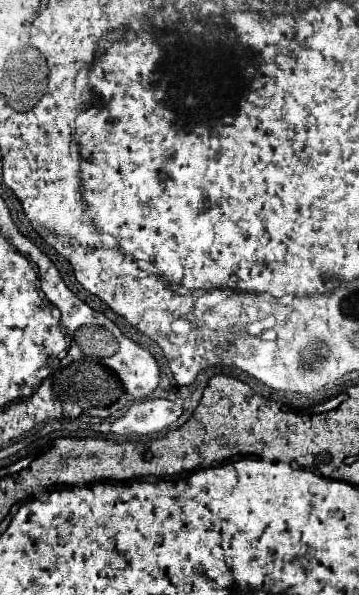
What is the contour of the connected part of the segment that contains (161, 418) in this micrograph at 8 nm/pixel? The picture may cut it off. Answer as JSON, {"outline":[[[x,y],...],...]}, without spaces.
{"outline":[[[144,399],[130,405],[130,409],[112,423],[112,433],[122,437],[152,435],[168,429],[184,409],[168,399]]]}

